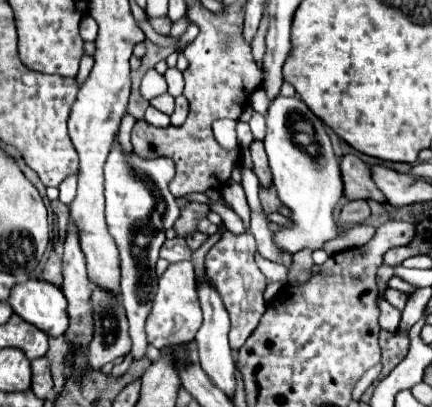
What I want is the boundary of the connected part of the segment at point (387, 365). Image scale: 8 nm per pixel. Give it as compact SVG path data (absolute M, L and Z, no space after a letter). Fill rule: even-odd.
M396 329L396 331L380 331L380 347L382 347L382 371L378 375L378 379L386 377L404 357L408 351L410 339L408 339L408 331Z

